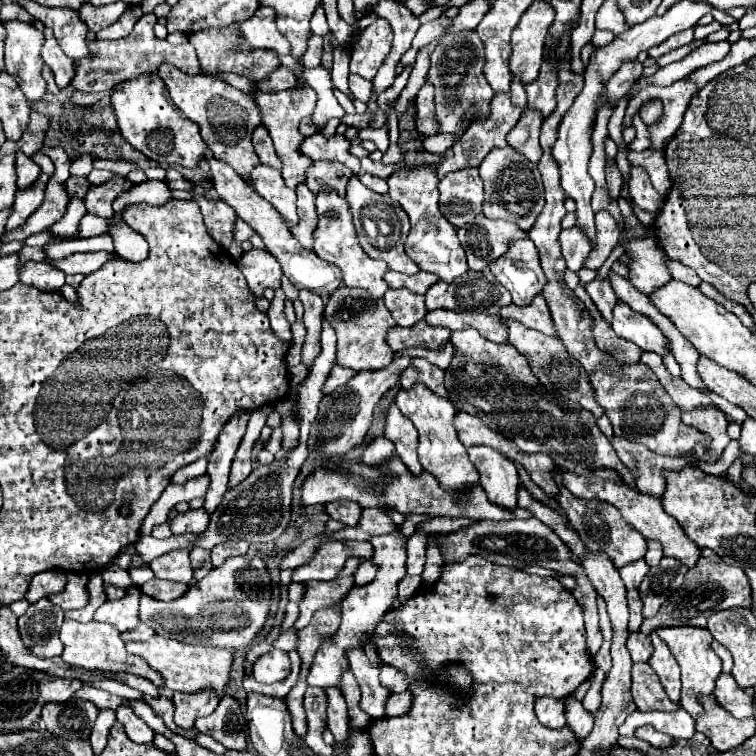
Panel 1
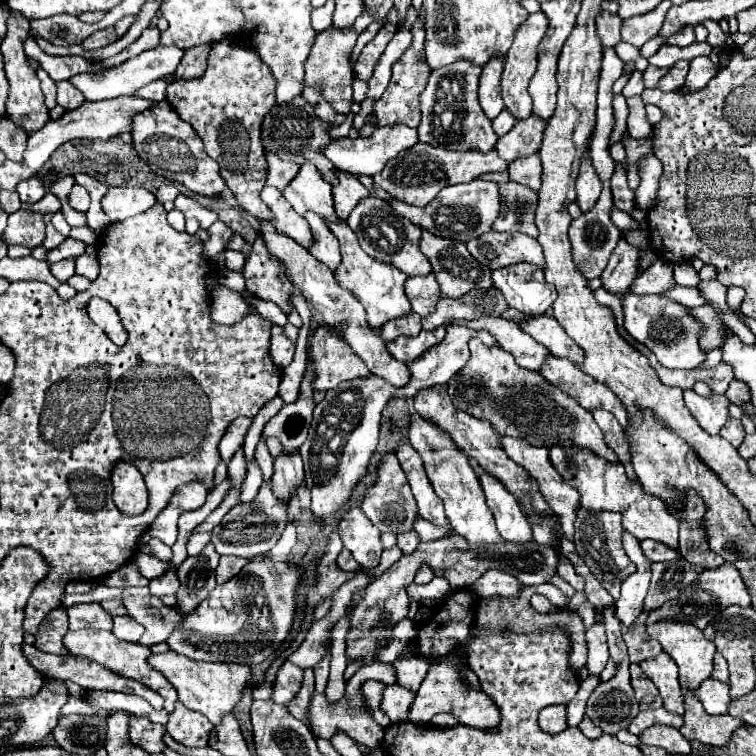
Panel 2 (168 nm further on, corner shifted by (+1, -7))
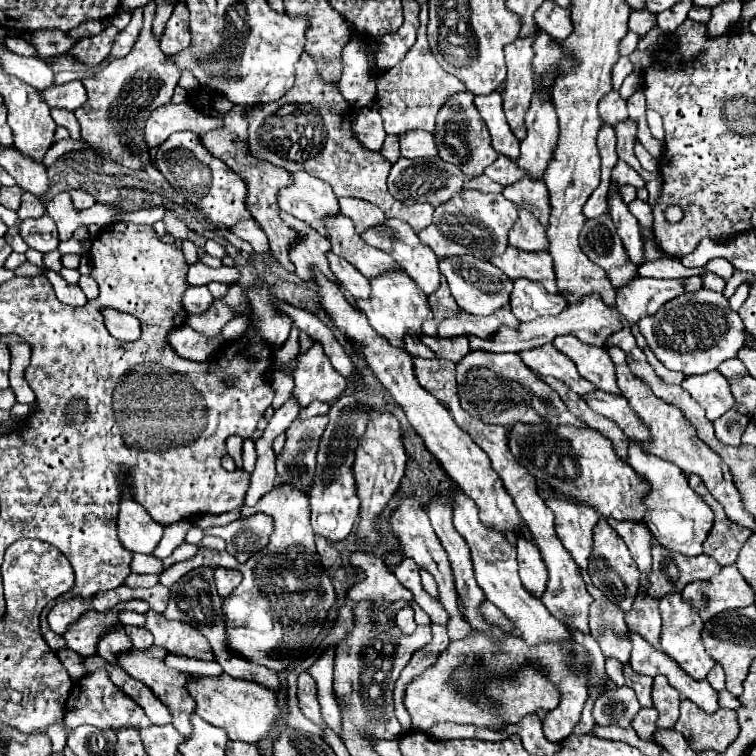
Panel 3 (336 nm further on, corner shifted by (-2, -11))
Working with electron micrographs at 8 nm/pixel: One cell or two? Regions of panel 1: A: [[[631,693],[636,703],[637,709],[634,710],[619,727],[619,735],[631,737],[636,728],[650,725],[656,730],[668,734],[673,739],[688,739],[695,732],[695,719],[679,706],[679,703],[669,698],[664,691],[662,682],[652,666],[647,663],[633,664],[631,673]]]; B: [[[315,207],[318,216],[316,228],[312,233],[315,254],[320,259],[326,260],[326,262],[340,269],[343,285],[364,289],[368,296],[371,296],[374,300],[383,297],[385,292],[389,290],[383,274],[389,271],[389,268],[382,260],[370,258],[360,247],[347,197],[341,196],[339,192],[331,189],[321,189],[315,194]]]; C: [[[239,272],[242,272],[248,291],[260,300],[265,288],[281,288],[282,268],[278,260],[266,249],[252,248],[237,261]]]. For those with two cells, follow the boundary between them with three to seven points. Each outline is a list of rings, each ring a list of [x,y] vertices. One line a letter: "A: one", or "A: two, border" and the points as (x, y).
A: two, border (680, 708), (670, 712), (658, 710), (641, 711), (636, 709)
B: one
C: one

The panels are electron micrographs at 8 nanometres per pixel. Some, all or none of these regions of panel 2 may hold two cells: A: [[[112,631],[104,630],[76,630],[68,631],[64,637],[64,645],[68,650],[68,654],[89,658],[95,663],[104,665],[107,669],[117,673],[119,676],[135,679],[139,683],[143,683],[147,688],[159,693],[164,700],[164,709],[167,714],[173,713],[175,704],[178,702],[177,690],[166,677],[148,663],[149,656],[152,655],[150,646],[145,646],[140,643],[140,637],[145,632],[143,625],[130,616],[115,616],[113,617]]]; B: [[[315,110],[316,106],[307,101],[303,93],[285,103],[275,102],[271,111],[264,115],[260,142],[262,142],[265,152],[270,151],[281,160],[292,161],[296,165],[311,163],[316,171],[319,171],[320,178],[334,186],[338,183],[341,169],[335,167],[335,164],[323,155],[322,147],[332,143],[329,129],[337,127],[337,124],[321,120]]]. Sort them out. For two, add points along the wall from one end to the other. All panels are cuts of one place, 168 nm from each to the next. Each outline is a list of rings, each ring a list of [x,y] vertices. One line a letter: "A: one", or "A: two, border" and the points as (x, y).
A: two, border (111, 632), (123, 640), (139, 642)
B: one

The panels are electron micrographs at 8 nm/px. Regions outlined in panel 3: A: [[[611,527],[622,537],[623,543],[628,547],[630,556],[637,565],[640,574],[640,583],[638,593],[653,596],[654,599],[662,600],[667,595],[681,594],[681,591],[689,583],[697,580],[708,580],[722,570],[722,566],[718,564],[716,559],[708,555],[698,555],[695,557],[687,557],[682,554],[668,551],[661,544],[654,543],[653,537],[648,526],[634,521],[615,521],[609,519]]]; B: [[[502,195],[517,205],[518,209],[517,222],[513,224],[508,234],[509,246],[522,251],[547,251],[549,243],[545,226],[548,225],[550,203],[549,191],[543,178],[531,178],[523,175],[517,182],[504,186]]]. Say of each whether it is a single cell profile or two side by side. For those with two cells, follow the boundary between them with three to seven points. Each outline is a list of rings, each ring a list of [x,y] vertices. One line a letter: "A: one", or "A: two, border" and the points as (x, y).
A: two, border (653, 542), (650, 546), (652, 559), (647, 594)
B: two, border (517, 206), (524, 206), (544, 226)

